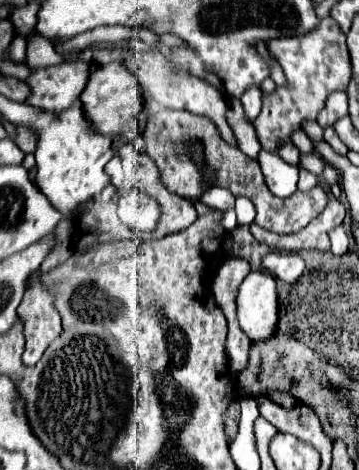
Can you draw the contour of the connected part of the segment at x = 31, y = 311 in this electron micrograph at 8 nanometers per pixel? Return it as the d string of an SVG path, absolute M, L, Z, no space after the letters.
M43 283L37 287L27 287L23 301L19 305L19 317L23 321L25 353L23 363L35 365L45 349L61 335L63 323L59 311L55 311L55 295Z

